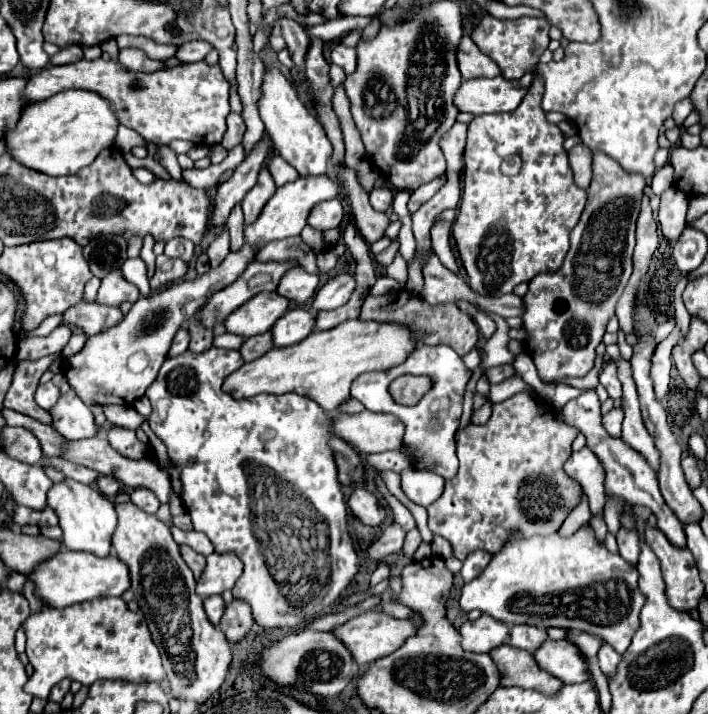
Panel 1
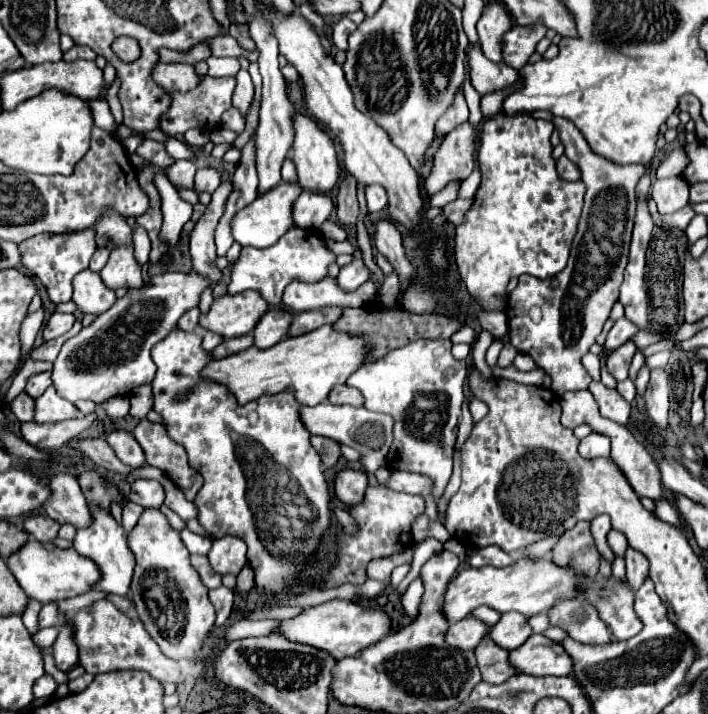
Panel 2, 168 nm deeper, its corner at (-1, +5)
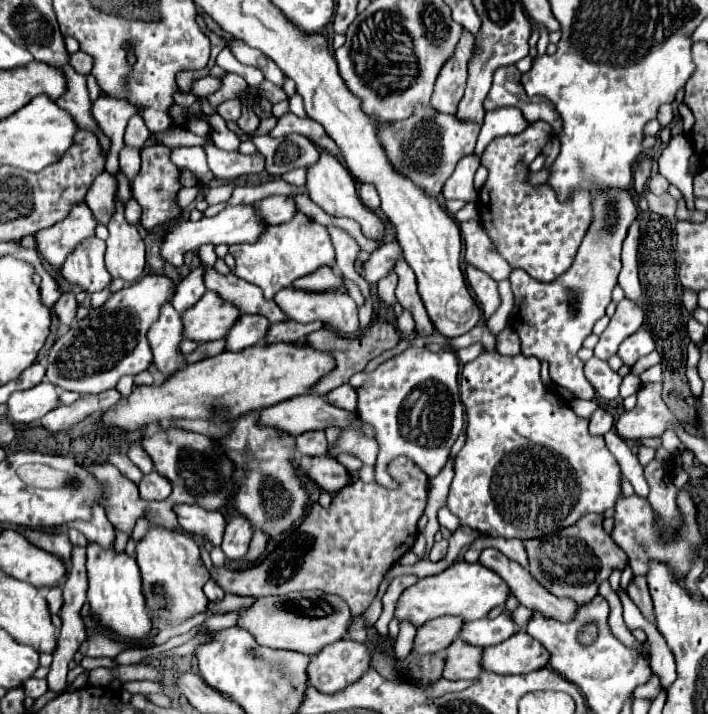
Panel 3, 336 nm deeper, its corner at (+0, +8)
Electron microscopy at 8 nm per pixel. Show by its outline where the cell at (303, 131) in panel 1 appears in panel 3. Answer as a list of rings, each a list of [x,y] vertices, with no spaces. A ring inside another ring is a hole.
[[[320,150],[320,158],[316,164],[308,166],[306,168],[306,188],[308,188],[308,194],[310,198],[328,214],[332,216],[348,216],[348,218],[354,218],[360,226],[362,226],[362,232],[372,238],[372,240],[380,240],[382,238],[382,230],[384,230],[384,224],[378,220],[378,216],[368,210],[356,196],[356,182],[352,178],[352,174],[346,170],[346,166],[336,158],[332,156],[330,152],[326,150]]]

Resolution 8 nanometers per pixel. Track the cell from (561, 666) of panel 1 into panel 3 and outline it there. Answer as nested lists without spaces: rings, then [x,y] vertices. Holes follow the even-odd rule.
[[[524,630],[498,646],[484,648],[482,668],[496,674],[524,674],[548,666],[548,650]]]

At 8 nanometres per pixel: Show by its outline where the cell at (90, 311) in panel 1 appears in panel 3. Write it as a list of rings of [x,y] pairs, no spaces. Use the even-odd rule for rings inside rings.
[[[96,236],[82,242],[68,256],[62,268],[62,276],[88,294],[104,290],[112,280],[112,276],[104,268],[104,248],[106,244]]]

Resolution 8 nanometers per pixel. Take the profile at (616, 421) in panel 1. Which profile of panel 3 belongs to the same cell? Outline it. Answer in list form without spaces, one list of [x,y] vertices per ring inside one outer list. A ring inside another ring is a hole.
[[[592,356],[584,366],[584,374],[602,402],[614,402],[618,398],[622,378],[608,366],[608,362]]]

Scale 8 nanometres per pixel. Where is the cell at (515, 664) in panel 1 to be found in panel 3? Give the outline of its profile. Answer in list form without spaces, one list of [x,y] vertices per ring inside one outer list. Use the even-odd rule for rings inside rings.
[[[452,642],[448,648],[446,656],[446,670],[444,678],[446,680],[474,680],[478,678],[484,668],[482,668],[482,646],[468,646],[468,642]]]

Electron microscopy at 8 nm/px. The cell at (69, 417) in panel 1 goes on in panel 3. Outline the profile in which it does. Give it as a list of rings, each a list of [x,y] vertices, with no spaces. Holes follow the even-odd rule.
[[[44,380],[30,390],[14,392],[8,400],[6,418],[10,422],[32,424],[44,418],[44,414],[52,412],[56,406],[60,406],[60,392],[56,386]]]

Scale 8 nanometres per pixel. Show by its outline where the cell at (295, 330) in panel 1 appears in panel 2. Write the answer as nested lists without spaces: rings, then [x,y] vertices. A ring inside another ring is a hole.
[[[273,307],[257,321],[255,329],[253,329],[253,345],[257,349],[267,349],[273,347],[275,343],[279,343],[289,329],[289,321],[291,321],[291,313],[287,311],[275,311]]]

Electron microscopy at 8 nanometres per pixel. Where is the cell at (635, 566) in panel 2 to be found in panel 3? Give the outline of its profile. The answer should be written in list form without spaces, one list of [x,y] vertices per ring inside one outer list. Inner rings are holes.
[[[634,576],[628,584],[628,594],[630,598],[636,602],[636,606],[640,608],[640,612],[644,614],[646,620],[654,622],[654,612],[652,612],[652,598],[648,592],[648,584],[646,584],[646,576]]]

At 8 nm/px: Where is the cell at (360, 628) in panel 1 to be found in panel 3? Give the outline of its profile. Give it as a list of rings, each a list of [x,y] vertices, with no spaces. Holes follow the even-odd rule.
[[[322,590],[256,598],[254,606],[244,610],[238,620],[238,626],[252,632],[260,646],[296,650],[308,656],[314,656],[324,646],[346,638],[350,624],[352,614],[348,610],[348,604],[340,596],[324,594]]]

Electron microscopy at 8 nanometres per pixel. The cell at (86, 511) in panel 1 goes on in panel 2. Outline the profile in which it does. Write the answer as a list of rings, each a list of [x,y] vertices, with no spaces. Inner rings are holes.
[[[89,505],[89,509],[93,509],[93,519],[95,519],[93,529],[77,529],[75,549],[83,557],[89,557],[101,571],[101,579],[93,585],[95,591],[115,593],[115,595],[127,597],[131,577],[133,577],[133,569],[135,569],[135,555],[131,553],[131,549],[129,549],[129,545],[125,541],[123,527],[115,523],[115,519],[111,517],[109,511],[103,511],[101,507],[95,507],[95,505]]]

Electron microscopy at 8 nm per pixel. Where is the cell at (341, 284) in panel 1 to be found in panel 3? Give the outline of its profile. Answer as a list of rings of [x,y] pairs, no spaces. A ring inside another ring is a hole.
[[[390,242],[390,244],[380,244],[372,254],[370,258],[362,264],[360,268],[360,276],[364,280],[368,280],[370,284],[378,282],[380,278],[384,278],[392,268],[394,268],[394,262],[402,256],[402,250],[398,246],[398,242]]]

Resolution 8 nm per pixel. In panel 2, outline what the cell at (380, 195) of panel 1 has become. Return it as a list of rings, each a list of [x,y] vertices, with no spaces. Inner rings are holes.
[[[369,185],[369,187],[365,187],[365,199],[367,199],[369,213],[377,213],[377,211],[381,211],[381,209],[387,207],[385,189],[381,189],[381,185]]]

